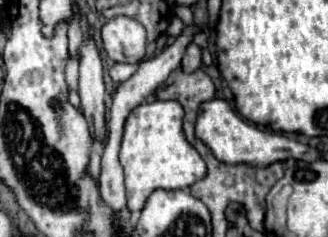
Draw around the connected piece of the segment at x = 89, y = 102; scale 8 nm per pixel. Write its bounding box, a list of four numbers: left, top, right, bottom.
[78,41,106,147]

